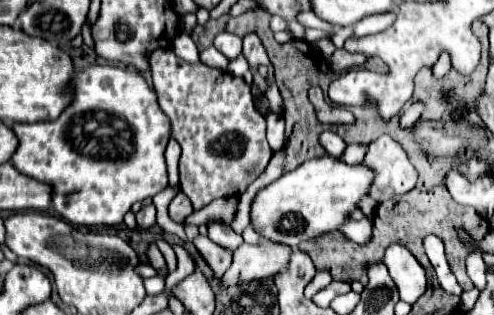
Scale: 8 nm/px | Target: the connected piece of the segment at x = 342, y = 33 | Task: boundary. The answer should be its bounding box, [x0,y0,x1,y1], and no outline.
[331,27,354,49]

